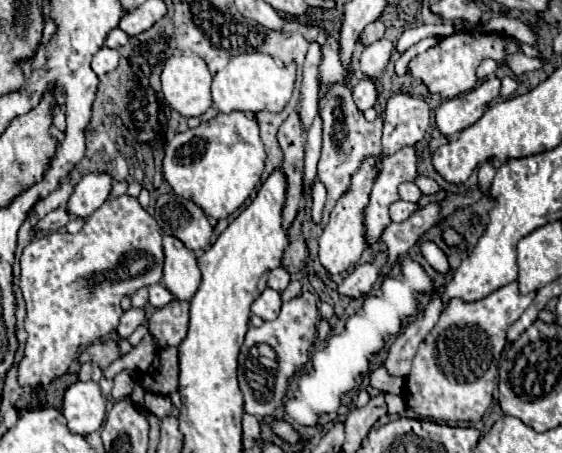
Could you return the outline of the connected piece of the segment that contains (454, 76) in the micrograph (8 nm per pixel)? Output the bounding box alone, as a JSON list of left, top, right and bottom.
[408,31,518,99]

